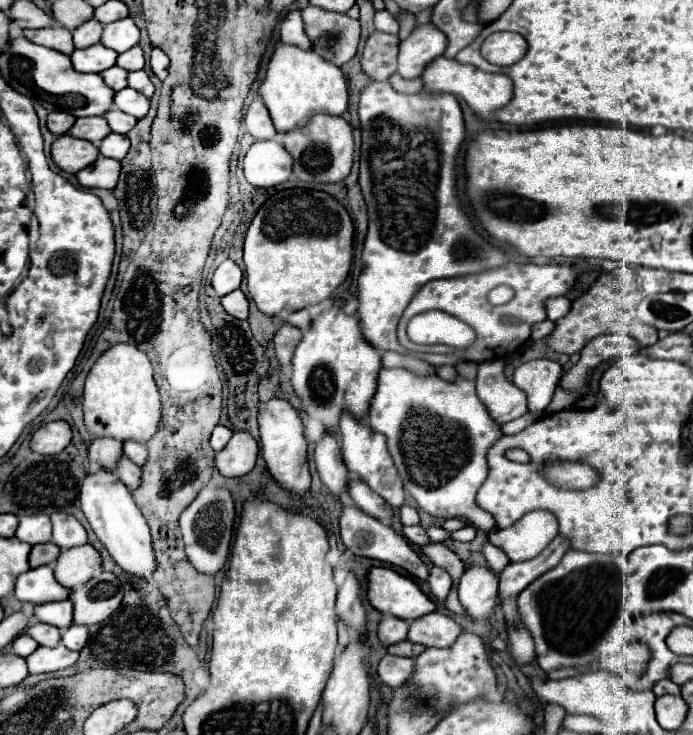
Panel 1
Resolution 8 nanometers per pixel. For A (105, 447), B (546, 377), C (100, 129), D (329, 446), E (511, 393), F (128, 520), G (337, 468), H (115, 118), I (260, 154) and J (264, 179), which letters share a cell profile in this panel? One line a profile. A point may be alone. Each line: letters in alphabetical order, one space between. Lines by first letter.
A
B
C
D G
E
F
H
I J

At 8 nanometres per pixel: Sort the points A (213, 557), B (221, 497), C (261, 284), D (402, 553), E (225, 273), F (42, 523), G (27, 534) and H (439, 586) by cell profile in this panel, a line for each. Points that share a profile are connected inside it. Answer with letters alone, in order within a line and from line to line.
A B
C
D
E
F G
H

